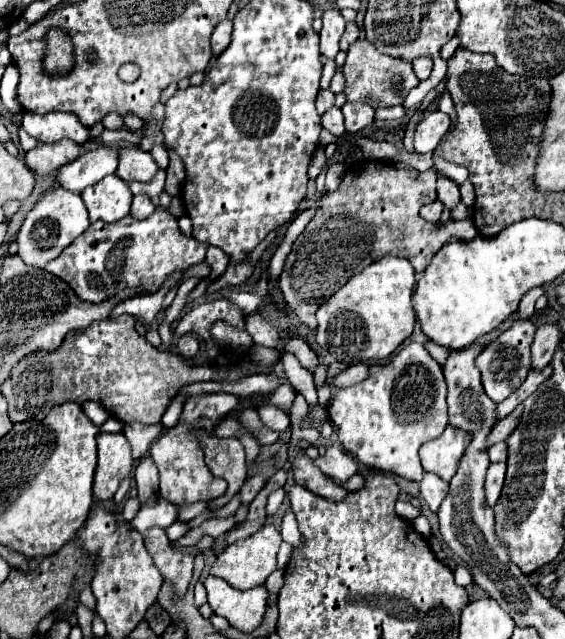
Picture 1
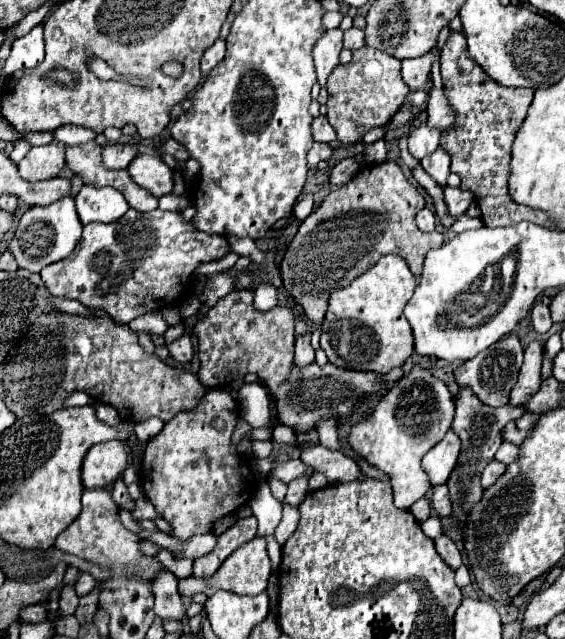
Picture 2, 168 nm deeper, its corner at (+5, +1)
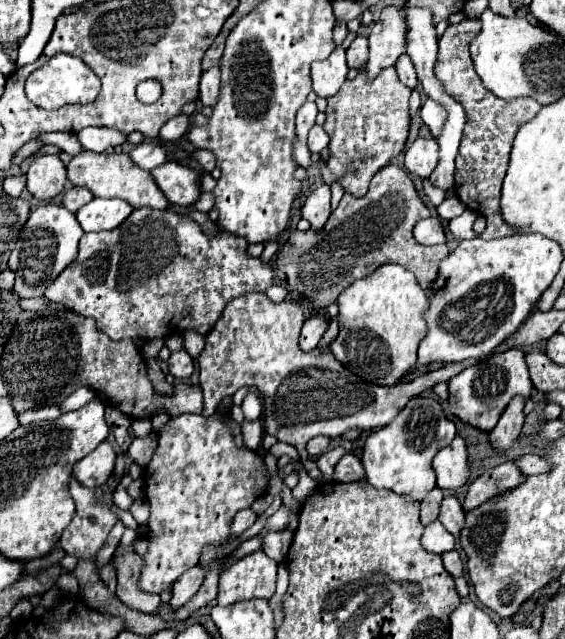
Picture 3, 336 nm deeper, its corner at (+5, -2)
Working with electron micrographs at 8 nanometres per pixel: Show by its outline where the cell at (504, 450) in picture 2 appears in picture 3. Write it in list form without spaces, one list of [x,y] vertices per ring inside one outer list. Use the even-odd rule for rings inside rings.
[[[521,455],[515,459],[515,463],[525,475],[539,475],[549,469],[549,463],[545,463],[545,459],[541,459],[539,455]]]

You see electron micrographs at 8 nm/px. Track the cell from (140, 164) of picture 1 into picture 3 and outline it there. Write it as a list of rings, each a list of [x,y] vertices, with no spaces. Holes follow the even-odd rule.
[[[165,163],[153,169],[151,175],[173,205],[189,207],[201,195],[201,171],[179,163]]]

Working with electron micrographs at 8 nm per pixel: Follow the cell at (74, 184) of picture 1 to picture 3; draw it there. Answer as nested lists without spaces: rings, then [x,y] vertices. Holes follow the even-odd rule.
[[[143,141],[129,153],[129,157],[133,159],[135,165],[139,165],[141,169],[147,169],[147,171],[167,163],[167,151],[159,141]]]

